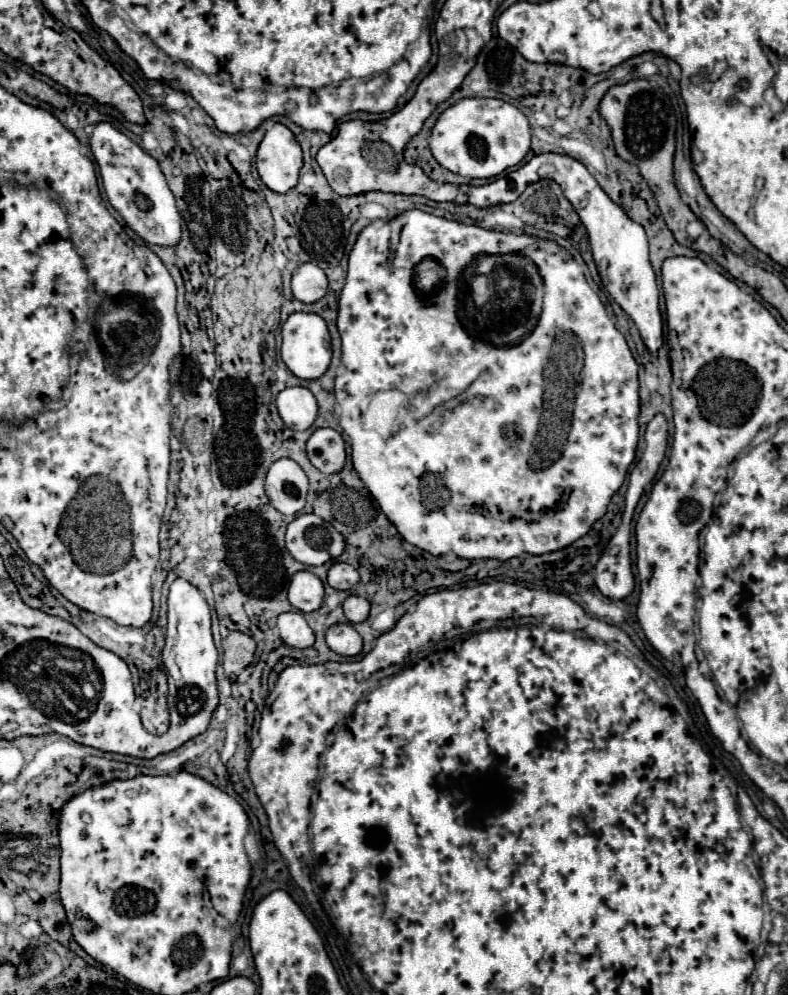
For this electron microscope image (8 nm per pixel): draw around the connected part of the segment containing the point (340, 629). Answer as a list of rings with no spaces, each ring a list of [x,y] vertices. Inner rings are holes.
[[[337,623],[327,629],[327,645],[343,657],[353,657],[361,651],[363,639],[351,623]]]

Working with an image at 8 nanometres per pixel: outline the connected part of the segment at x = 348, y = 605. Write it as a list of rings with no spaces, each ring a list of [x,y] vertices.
[[[349,595],[343,603],[343,611],[345,611],[345,617],[351,621],[351,623],[361,623],[367,619],[369,615],[369,601],[359,597],[359,595]]]

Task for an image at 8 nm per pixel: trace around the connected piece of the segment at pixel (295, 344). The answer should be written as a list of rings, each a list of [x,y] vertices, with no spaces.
[[[291,313],[281,327],[281,359],[299,379],[319,379],[331,363],[331,337],[317,313]]]

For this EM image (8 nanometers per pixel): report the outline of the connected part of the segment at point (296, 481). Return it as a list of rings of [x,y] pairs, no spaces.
[[[277,459],[269,467],[265,493],[271,505],[283,515],[297,515],[305,505],[307,491],[309,479],[293,459]]]

